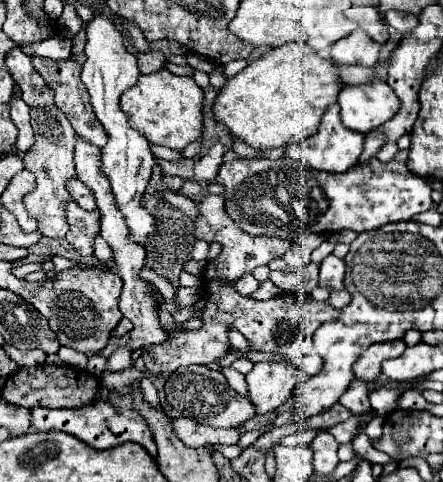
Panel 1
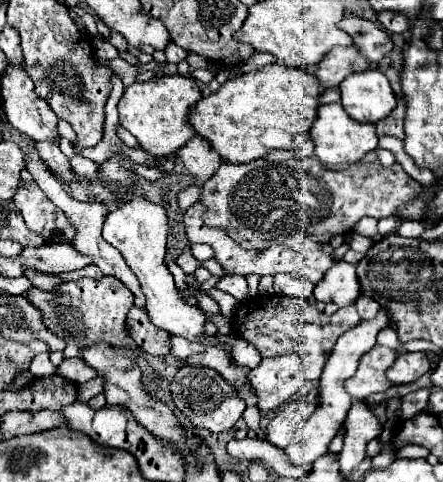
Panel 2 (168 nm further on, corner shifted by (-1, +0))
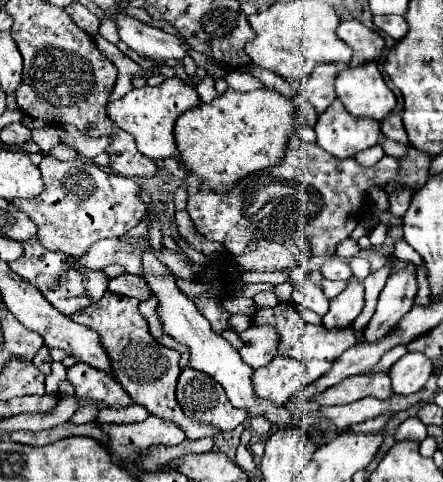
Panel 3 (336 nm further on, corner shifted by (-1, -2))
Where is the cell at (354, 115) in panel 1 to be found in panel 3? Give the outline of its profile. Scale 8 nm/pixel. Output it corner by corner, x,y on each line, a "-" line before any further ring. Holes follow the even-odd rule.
375,62
371,64
363,64
357,68
345,68
339,72
339,76
335,78
335,94
337,98
345,104
345,108
355,114
355,116
369,116
375,120
383,120
387,114
393,112
395,108
395,94
391,92
391,88
385,84
379,68

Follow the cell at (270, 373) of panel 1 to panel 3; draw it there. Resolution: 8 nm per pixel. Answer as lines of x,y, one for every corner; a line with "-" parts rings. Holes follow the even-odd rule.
275,356
267,366
253,372
253,384
259,398
267,398
275,406
285,406
285,402
305,386
303,362

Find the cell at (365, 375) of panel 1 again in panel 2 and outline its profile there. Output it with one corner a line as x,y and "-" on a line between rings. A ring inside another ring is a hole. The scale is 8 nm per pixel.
373,346
363,358
359,360
357,372
347,378
345,390
351,394
351,398
367,398
377,392
385,392
391,382
387,382
385,370
395,362
397,352
387,348
387,346

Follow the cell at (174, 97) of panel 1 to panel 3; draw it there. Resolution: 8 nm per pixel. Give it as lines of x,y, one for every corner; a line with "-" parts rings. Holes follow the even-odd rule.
173,76
173,78
167,78
165,82
161,82
159,86
135,88
129,94
125,94
123,98
109,102
107,114
121,130
129,132
135,138
137,150
141,154
145,154
151,160
161,160
161,158
169,158
177,152
177,146
173,140
175,120
183,112
187,112
195,106
199,106
197,90
189,84
185,84
183,80
179,80
177,76

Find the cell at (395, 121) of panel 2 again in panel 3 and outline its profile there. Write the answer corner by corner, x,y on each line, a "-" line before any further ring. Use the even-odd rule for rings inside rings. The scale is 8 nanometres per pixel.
393,112
391,116
387,116
387,118
381,122
381,132
383,132
387,138
395,140
395,142
409,144
407,132
405,132
405,128
403,128
403,120
401,120
401,116
395,114
395,112

